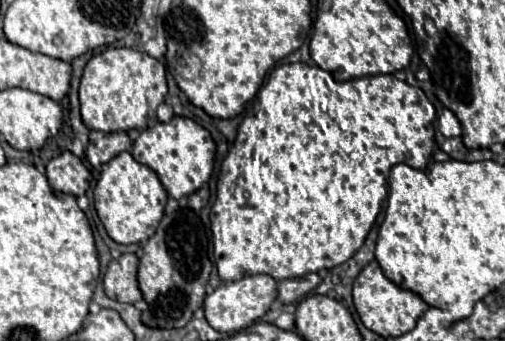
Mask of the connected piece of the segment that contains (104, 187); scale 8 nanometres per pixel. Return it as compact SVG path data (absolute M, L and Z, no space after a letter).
M120 152L116 158L112 158L102 170L94 188L96 212L110 238L118 244L136 244L148 240L164 216L166 202L168 192L160 184L156 172L136 162L130 152Z

